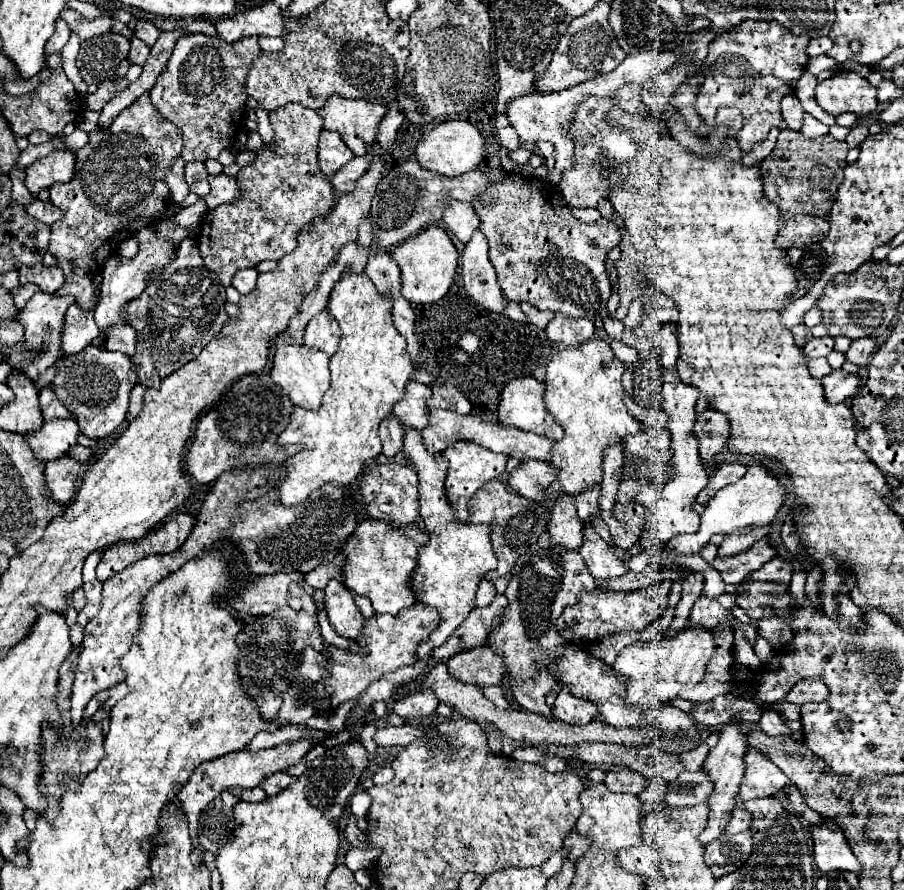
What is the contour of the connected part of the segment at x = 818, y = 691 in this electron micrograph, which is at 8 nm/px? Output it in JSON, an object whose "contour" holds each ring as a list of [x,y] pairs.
{"contour":[[[800,679],[786,695],[788,703],[804,705],[808,701],[824,701],[828,697],[828,687],[822,679]]]}

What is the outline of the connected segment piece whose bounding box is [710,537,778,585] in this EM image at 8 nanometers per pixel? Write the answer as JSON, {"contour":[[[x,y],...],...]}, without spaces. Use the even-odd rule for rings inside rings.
{"contour":[[[768,537],[756,541],[748,551],[732,555],[728,559],[714,559],[710,565],[720,573],[722,581],[728,585],[736,585],[740,583],[748,573],[760,569],[764,563],[768,563],[772,557],[776,557],[778,551],[776,547],[770,543]]]}

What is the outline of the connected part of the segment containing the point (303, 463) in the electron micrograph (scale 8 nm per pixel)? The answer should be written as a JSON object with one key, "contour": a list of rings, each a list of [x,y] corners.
{"contour":[[[344,273],[342,281],[336,283],[329,298],[327,309],[338,321],[342,331],[338,351],[330,357],[330,389],[324,393],[322,405],[316,413],[304,407],[294,407],[290,413],[290,423],[278,435],[276,441],[278,445],[288,445],[288,443],[306,445],[298,455],[286,461],[286,475],[268,479],[268,485],[278,489],[278,497],[284,507],[304,503],[314,491],[318,491],[326,483],[332,483],[336,487],[348,485],[352,479],[356,479],[362,473],[362,467],[368,459],[376,459],[382,453],[378,423],[390,415],[392,405],[402,397],[404,385],[408,383],[414,371],[408,357],[404,357],[404,337],[400,337],[400,333],[392,323],[392,301],[380,297],[376,287],[368,281],[368,275]]]}

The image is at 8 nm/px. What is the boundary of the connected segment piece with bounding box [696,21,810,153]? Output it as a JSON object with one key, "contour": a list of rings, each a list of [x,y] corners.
{"contour":[[[744,21],[738,29],[732,29],[730,33],[724,33],[720,39],[710,43],[708,57],[704,59],[704,83],[700,87],[700,93],[696,97],[696,111],[708,125],[712,125],[716,117],[716,107],[720,105],[736,105],[744,115],[744,129],[738,132],[737,141],[744,153],[750,151],[749,145],[754,141],[762,141],[770,129],[778,127],[782,121],[780,113],[780,99],[794,91],[796,81],[800,79],[802,71],[806,69],[808,47],[810,37],[808,35],[794,35],[776,21]]]}

